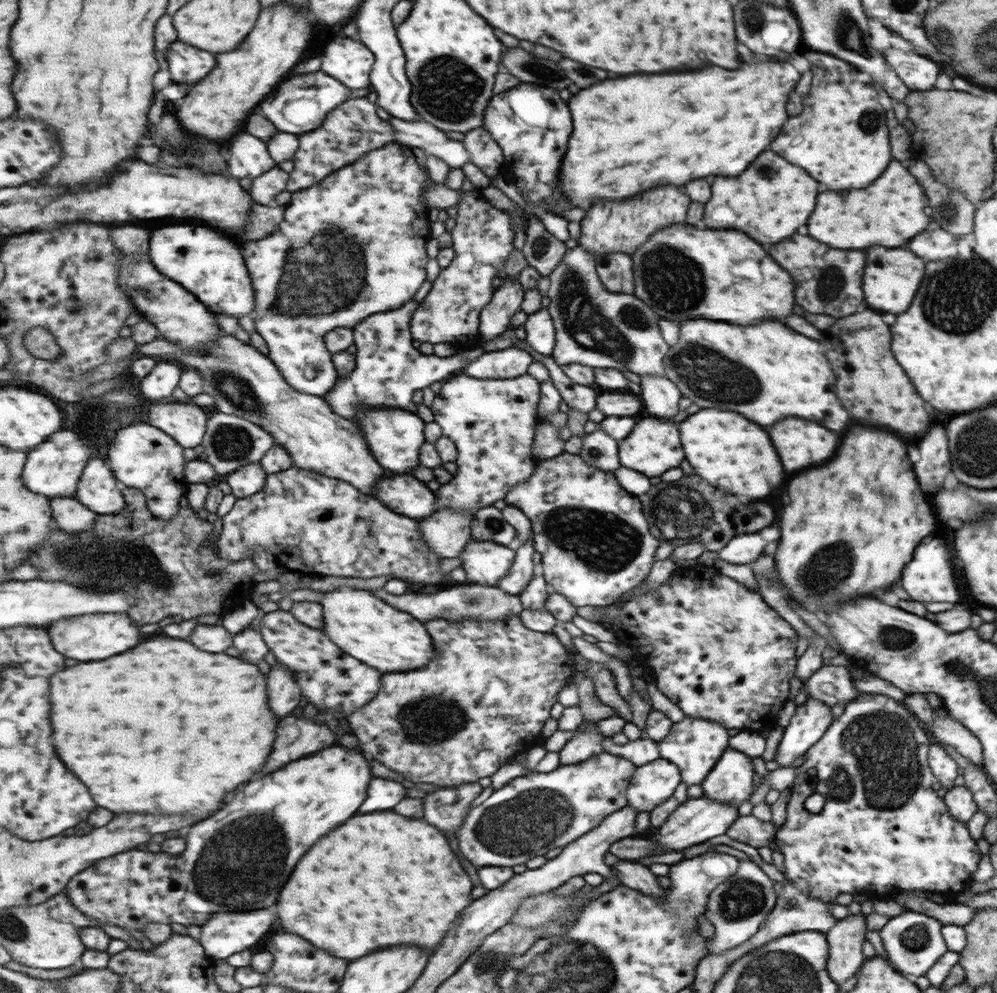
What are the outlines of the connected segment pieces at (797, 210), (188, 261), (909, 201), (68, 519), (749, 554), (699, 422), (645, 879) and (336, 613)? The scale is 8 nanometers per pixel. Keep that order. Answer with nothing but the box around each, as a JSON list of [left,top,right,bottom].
[[703,150,817,244],[150,226,255,319],[809,160,927,250],[50,497,99,534],[717,532,765,564],[679,410,783,498],[610,860,666,902],[321,590,433,672]]

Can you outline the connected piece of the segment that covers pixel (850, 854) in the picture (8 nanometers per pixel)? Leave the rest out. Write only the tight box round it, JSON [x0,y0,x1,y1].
[773,693,979,902]

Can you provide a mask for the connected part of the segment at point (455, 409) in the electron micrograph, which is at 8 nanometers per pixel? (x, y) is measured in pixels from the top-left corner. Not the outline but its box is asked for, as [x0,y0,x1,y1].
[431,373,541,512]

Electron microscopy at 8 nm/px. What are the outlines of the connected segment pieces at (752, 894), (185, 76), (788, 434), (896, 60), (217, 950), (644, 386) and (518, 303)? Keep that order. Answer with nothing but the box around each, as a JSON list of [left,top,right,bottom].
[[704,860,776,954],[167,40,217,84],[767,418,839,472],[881,48,937,91],[200,910,277,962],[640,376,679,418],[478,276,526,338]]

